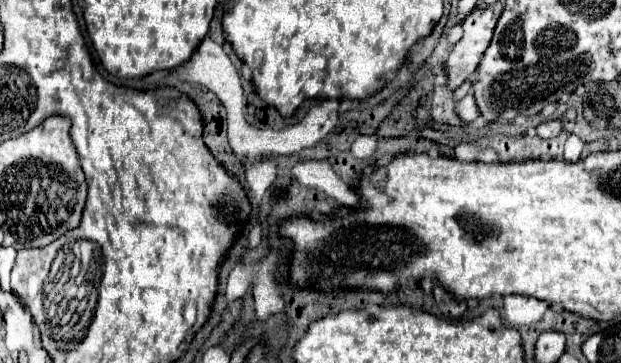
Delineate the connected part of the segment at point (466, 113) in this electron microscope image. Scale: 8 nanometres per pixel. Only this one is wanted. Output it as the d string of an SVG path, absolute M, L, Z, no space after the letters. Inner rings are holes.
M470 92L468 96L464 96L458 104L456 104L456 114L460 116L460 120L465 123L465 127L472 120L476 120L480 114L478 114L478 108L476 108L476 102L474 102L474 94Z

